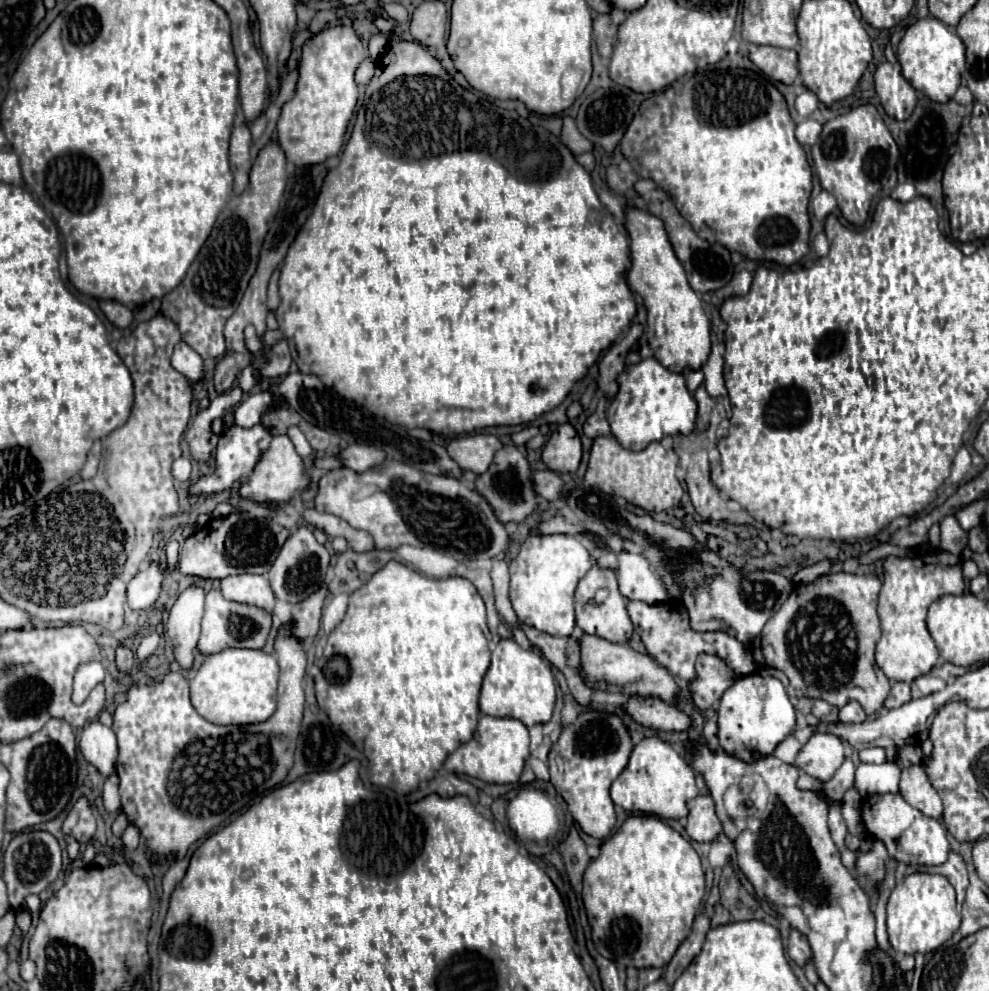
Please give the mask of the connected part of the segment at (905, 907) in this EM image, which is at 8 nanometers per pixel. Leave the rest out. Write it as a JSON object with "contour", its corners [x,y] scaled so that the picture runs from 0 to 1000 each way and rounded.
{"contour":[[[920,882],[914,890],[906,892],[898,906],[898,945],[906,961],[936,963],[952,955],[971,934],[971,920],[967,916],[967,902],[963,892],[950,882]]]}

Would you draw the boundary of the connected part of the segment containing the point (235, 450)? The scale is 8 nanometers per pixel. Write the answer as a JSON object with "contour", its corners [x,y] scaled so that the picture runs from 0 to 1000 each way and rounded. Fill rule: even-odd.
{"contour":[[[259,428],[255,432],[235,430],[235,432],[226,434],[226,438],[222,440],[222,452],[218,454],[218,474],[216,474],[216,478],[204,480],[198,488],[192,490],[192,496],[194,498],[206,498],[206,496],[216,498],[216,496],[222,496],[222,494],[231,494],[241,484],[249,484],[255,478],[255,472],[263,466],[263,460],[271,454],[273,444],[275,444],[275,438],[263,428]]]}

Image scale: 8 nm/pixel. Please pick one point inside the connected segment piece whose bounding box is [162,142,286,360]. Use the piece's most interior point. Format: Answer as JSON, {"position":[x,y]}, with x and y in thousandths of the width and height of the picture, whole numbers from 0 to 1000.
{"position":[216,287]}

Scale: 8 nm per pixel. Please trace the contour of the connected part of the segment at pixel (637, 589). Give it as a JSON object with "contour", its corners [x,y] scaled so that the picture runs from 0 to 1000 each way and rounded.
{"contour":[[[627,555],[623,579],[625,579],[627,597],[635,605],[649,605],[655,609],[665,609],[675,603],[667,583],[663,583],[663,579],[657,575],[655,565],[649,559]]]}

